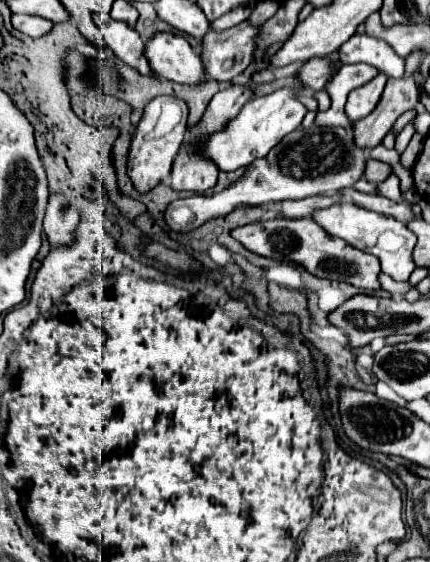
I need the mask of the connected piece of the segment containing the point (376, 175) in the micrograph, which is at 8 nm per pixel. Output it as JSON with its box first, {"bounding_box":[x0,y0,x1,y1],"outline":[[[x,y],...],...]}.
{"bounding_box":[365,159,391,183],"outline":[[[367,159],[367,163],[365,163],[365,179],[367,181],[371,181],[371,183],[379,183],[379,181],[385,181],[387,179],[387,175],[391,173],[391,169],[389,169],[389,165],[385,165],[385,163],[381,163],[381,161],[375,161],[375,159]]]}

